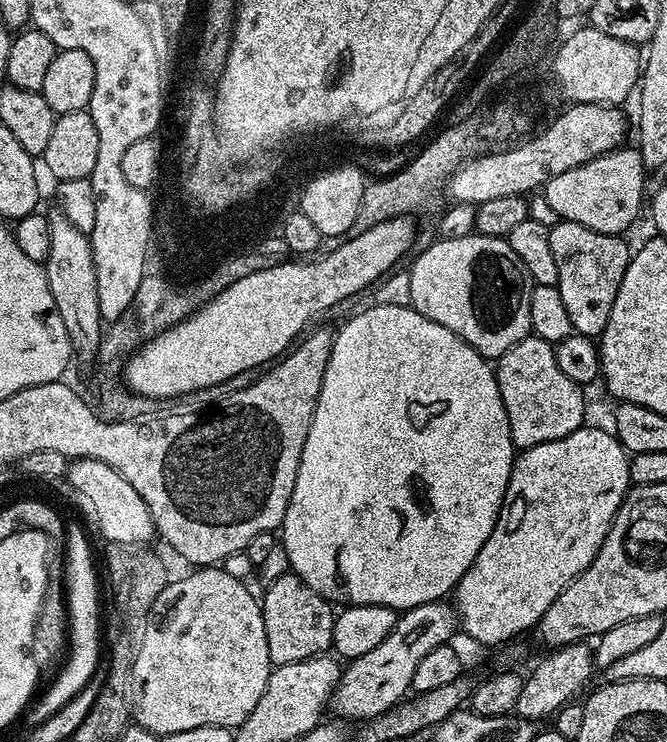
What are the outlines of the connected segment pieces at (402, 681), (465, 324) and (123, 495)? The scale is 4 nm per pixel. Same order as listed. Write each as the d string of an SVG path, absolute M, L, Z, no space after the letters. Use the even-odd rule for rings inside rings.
M447 603L423 604L407 609L397 619L394 630L384 639L382 646L354 658L341 671L340 681L332 691L331 711L336 711L345 721L367 722L403 701L409 695L418 662L430 654L439 644L447 644L458 628L455 611ZM348 719L348 720L347 720Z
M469 234L462 238L450 238L449 240L437 239L437 244L432 244L416 261L410 266L410 298L412 299L411 307L417 312L421 312L426 318L430 318L430 322L438 322L438 326L446 326L446 330L450 330L454 334L458 334L458 338L462 338L466 343L474 349L474 351L485 358L498 358L502 354L506 354L506 350L510 350L510 346L514 346L518 342L522 342L528 337L532 331L530 326L530 294L532 293L532 284L528 279L528 273L525 272L522 262L518 262L518 254L514 254L514 250L510 250L507 239L499 236L482 236L479 234Z
M76 458L69 463L66 480L72 483L73 490L92 507L93 514L104 520L100 524L100 532L105 536L105 541L114 544L147 545L148 539L157 535L146 502L142 502L138 490L134 490L134 486L130 486L126 478L122 478L117 468L111 468L101 460Z

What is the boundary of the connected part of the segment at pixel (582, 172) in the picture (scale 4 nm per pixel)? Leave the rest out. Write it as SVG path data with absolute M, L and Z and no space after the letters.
M621 146L550 178L542 189L542 195L560 220L578 222L590 230L618 236L627 233L630 222L638 218L638 210L645 207L644 175L646 169L635 147Z

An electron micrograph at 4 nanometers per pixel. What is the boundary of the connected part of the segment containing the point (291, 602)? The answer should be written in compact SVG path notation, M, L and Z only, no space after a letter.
M287 574L269 583L262 595L266 642L270 646L273 665L293 664L310 660L313 656L327 653L332 648L334 634L334 608L329 601L318 595L302 578Z

